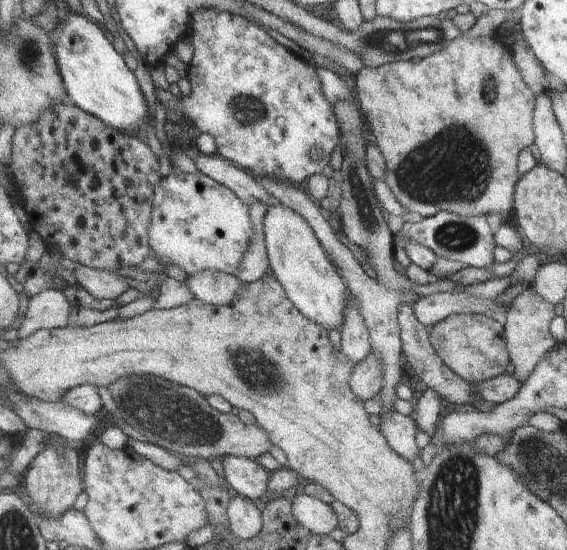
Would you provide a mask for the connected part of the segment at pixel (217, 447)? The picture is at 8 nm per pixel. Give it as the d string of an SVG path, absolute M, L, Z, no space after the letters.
M133 375L119 379L107 387L117 409L117 415L134 430L144 435L150 444L157 444L177 455L186 466L203 460L222 460L226 456L245 456L254 460L271 451L274 443L268 431L259 423L244 424L243 420L233 413L224 414L217 411L197 390L183 387L167 378L154 375Z

